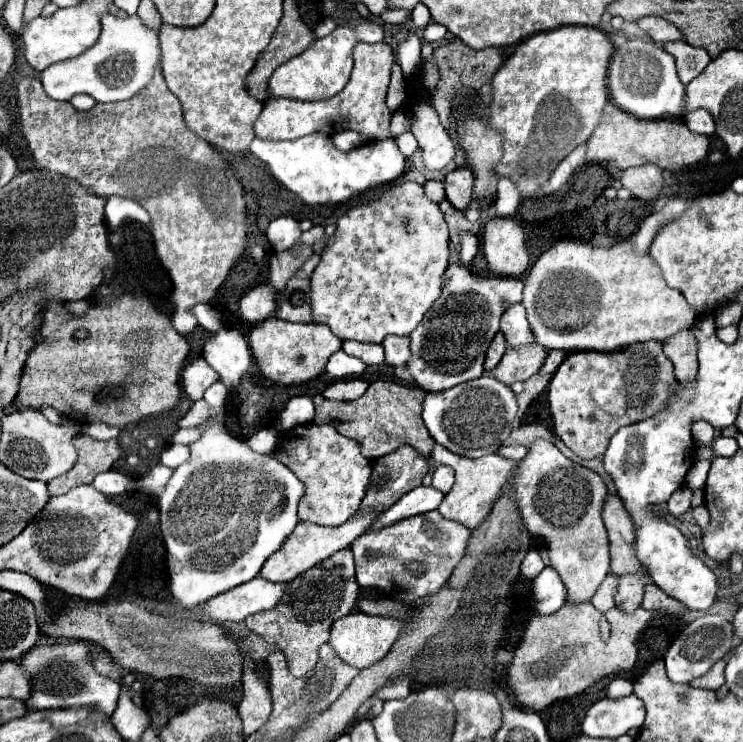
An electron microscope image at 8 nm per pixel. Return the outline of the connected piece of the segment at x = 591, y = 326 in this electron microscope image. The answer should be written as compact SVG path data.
M560 241L540 255L524 277L524 283L522 305L526 307L526 319L536 343L548 349L614 351L650 339L664 341L682 329L690 329L698 317L698 311L688 307L684 295L666 285L660 267L652 261L652 257L636 253L628 241L616 243L610 249L592 247L582 241Z

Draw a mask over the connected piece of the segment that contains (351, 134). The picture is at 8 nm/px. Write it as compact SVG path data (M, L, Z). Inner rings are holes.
M342 131L342 133L336 133L336 135L332 137L332 141L334 141L334 145L336 145L338 149L356 149L356 147L360 147L366 139L364 139L362 135L358 135L356 131Z

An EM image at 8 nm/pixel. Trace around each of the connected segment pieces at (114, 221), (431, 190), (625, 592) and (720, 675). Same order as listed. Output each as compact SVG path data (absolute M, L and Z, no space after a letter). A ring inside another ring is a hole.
M110 197L106 201L106 221L110 227L118 227L122 221L138 221L146 227L150 227L150 215L148 211L138 203L138 201L132 201L132 199L126 199L126 197Z
M426 181L424 183L424 193L430 201L434 203L440 203L446 195L444 195L444 185L440 181Z
M622 575L616 593L616 607L626 609L626 613L630 613L632 609L640 607L642 595L644 595L644 585L640 585L640 577Z
M724 659L716 661L706 675L694 679L690 685L692 685L692 687L702 687L702 689L712 689L712 691L716 691L718 687L724 685L724 667L726 667L726 661L724 661Z

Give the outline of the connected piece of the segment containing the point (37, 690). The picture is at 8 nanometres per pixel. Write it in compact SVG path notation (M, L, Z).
M84 643L34 647L24 655L20 665L36 677L32 697L26 701L28 709L76 709L86 705L104 715L112 715L118 705L122 685L118 681L108 681L108 677L100 677L100 673L92 669L90 649Z

